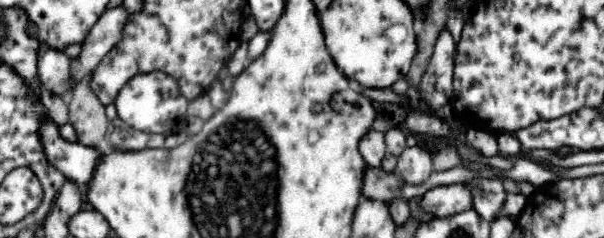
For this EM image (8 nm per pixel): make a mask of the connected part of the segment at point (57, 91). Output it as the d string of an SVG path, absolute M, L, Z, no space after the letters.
M39 41L37 47L37 75L42 85L50 89L54 95L61 95L69 81L69 57L64 52L49 47Z

